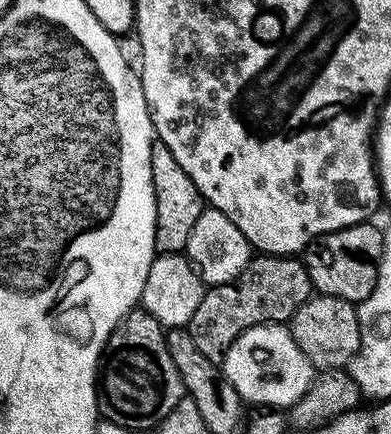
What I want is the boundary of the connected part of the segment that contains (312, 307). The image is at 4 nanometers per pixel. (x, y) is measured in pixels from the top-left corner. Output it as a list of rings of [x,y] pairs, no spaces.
[[[311,295],[292,314],[288,327],[296,346],[316,370],[345,369],[360,350],[360,322],[358,309],[347,300],[331,296]]]

